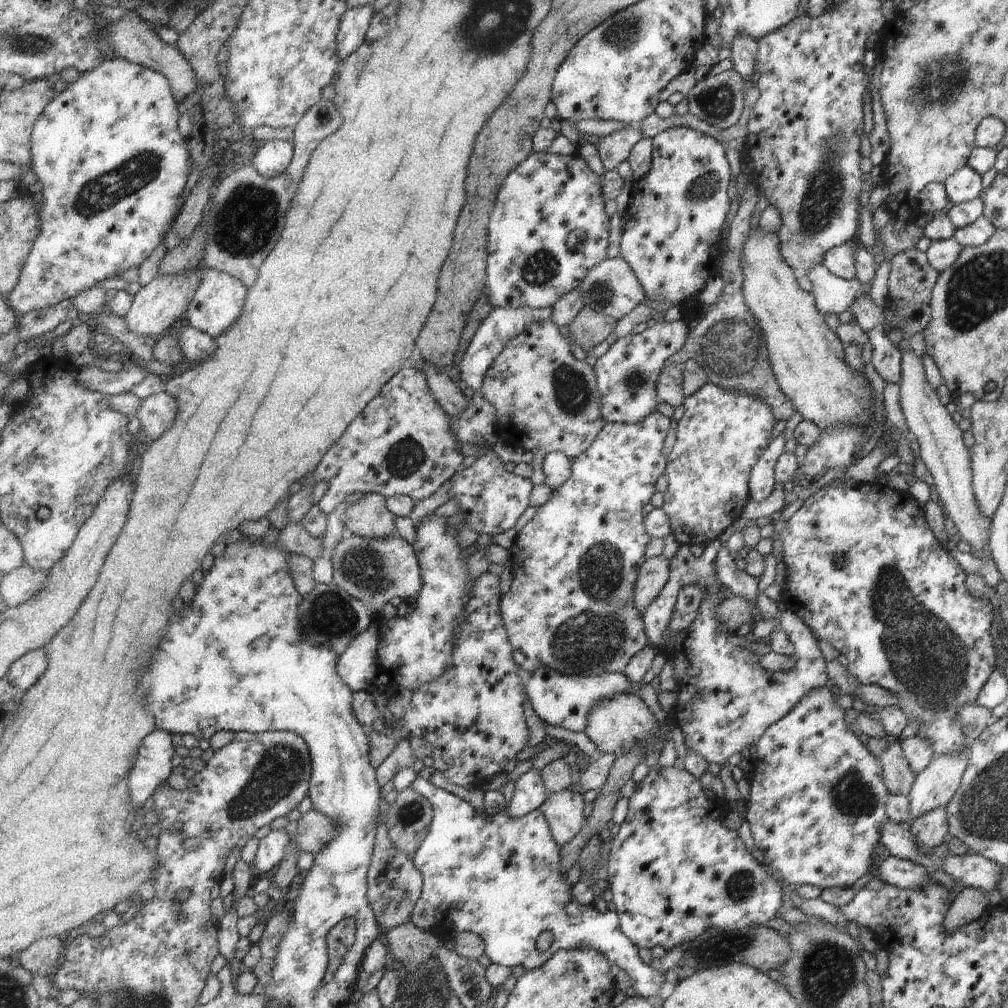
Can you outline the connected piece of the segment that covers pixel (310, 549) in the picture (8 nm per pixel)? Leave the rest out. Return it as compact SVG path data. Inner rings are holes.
M289 524L281 538L276 542L276 548L282 549L289 554L304 555L311 561L315 561L318 557L322 556L322 538L310 536L308 531L302 524Z

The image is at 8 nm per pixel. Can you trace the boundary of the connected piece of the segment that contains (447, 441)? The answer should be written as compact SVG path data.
M408 366L404 367L394 378L391 378L390 383L382 389L381 394L379 394L368 406L366 411L364 411L351 425L350 428L347 428L346 434L342 437L342 440L339 440L339 443L336 443L325 456L322 464L319 464L319 467L316 469L316 472L311 476L315 484L320 481L327 482L329 484L329 489L327 495L320 501L318 508L329 517L335 510L337 506L341 505L341 502L347 500L347 496L351 494L361 493L378 493L382 495L386 500L393 496L407 496L413 501L418 502L425 500L426 498L431 498L447 480L450 480L459 470L459 466L463 465L465 458L461 454L461 445L454 436L454 433L451 431L450 426L451 416L445 413L445 410L441 405L438 404L438 401L434 398L434 394L431 393L430 386L426 382L426 375L422 371L417 371L415 368L410 368Z

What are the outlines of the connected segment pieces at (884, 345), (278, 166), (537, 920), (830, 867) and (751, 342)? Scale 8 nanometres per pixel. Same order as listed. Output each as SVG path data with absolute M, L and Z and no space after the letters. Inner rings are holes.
M877 323L866 333L871 345L871 364L884 383L900 384L900 350L887 338L889 324Z
M271 140L259 144L252 164L266 178L280 176L292 164L294 145L291 142Z
M418 777L412 788L432 805L434 818L422 846L415 852L412 862L422 873L422 896L415 906L412 924L440 938L449 935L472 933L486 945L486 956L491 964L508 968L522 966L525 970L543 967L562 949L598 949L612 963L634 981L632 986L639 997L660 996L665 976L651 964L645 964L639 956L639 948L622 932L616 912L597 912L591 905L579 905L572 900L572 888L560 870L562 847L553 837L550 825L541 810L531 812L521 819L511 819L507 813L480 814L473 804L463 798L433 786L430 781ZM543 932L551 932L553 942L545 952L539 952L537 940Z
M827 680L823 687L814 689L806 696L803 696L803 699L799 700L799 703L795 704L795 707L788 714L785 714L779 721L769 726L762 733L762 739L755 744L757 748L755 748L755 757L751 760L752 772L748 781L749 798L745 802L745 819L749 823L749 830L757 856L763 859L768 870L778 880L784 880L788 885L809 885L821 890L833 887L851 887L866 874L869 868L871 851L879 843L878 829L887 820L884 803L889 792L883 785L880 765L876 758L867 751L867 748L848 730L848 726L843 720L843 709L839 709L834 700L838 695L839 690L837 690L837 687Z
M749 181L741 200L736 203L737 211L729 220L728 235L724 240L724 252L720 257L719 277L723 287L718 302L703 316L703 319L690 332L690 337L678 355L673 356L668 363L686 363L695 360L706 373L709 383L719 385L723 389L743 391L753 395L765 404L775 418L775 421L787 421L793 408L791 402L780 392L770 370L762 330L759 329L753 314L746 308L742 296L742 272L739 267L740 255L746 236L754 224L755 204L762 196L760 187Z

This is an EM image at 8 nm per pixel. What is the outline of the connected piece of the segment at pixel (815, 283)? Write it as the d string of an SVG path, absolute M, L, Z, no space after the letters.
M815 264L803 273L811 281L811 294L814 304L821 315L848 310L855 297L868 292L870 288L861 285L857 279L844 280L829 274L822 264Z

